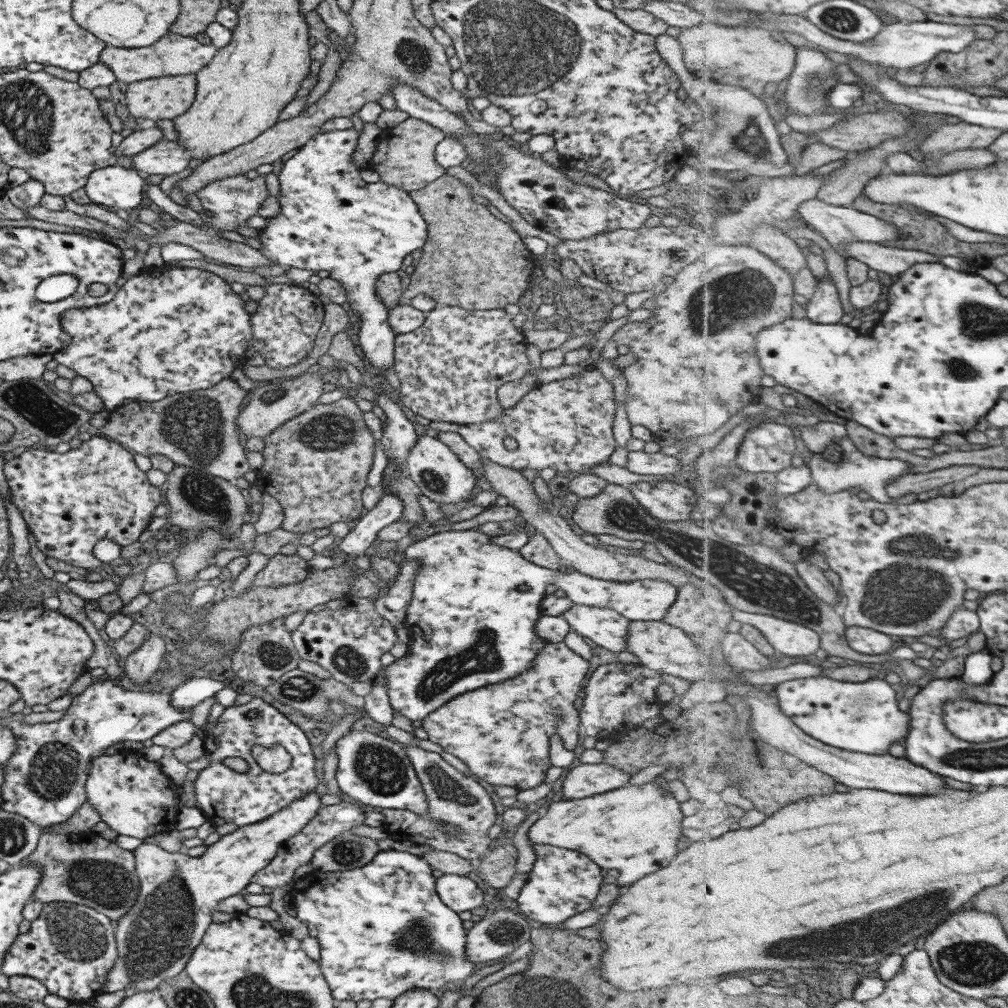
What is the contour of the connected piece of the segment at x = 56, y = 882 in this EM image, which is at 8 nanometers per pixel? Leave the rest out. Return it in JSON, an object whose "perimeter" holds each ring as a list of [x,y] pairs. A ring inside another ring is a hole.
{"perimeter":[[[90,831],[66,835],[43,833],[35,851],[22,861],[33,862],[42,871],[31,900],[83,904],[116,922],[130,910],[139,895],[133,852],[122,849],[115,840],[105,840]]]}

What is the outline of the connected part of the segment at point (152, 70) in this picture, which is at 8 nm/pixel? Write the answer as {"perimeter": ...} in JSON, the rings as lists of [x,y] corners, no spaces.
{"perimeter":[[[168,34],[148,48],[118,48],[106,45],[100,52],[99,62],[105,64],[115,74],[118,82],[132,84],[139,80],[160,78],[161,76],[180,76],[197,73],[210,64],[218,52],[213,44],[204,45],[189,36]]]}

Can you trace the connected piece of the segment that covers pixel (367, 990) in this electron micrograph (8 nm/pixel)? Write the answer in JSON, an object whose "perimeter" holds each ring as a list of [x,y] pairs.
{"perimeter":[[[390,849],[388,851],[378,851],[376,853],[376,856],[368,862],[368,864],[365,864],[364,866],[361,866],[360,868],[353,868],[352,870],[343,870],[343,871],[336,871],[336,872],[326,872],[321,871],[320,869],[312,870],[307,876],[302,877],[301,879],[295,880],[290,885],[290,894],[292,894],[292,897],[289,898],[289,902],[293,904],[293,907],[295,908],[296,914],[295,916],[297,919],[302,922],[302,924],[306,925],[306,928],[309,930],[309,935],[313,936],[314,938],[318,939],[318,942],[320,943],[321,948],[321,959],[319,960],[320,963],[320,969],[322,972],[322,976],[326,979],[326,982],[329,984],[332,996],[335,998],[336,1002],[339,1002],[341,1000],[355,1000],[356,1002],[358,1000],[376,1000],[379,998],[387,998],[393,1001],[397,996],[400,996],[402,993],[405,993],[406,991],[412,990],[414,987],[428,989],[434,992],[436,996],[439,996],[441,993],[443,993],[444,989],[450,988],[450,987],[456,987],[462,985],[464,980],[466,978],[469,978],[474,972],[477,972],[476,970],[476,964],[475,962],[472,962],[471,960],[467,959],[467,956],[465,955],[465,944],[466,944],[466,935],[467,931],[462,927],[462,922],[464,920],[460,919],[458,917],[458,913],[454,912],[451,908],[448,908],[442,901],[441,898],[438,896],[437,890],[435,889],[435,882],[436,877],[434,877],[434,874],[432,873],[433,868],[429,865],[428,862],[425,861],[422,857],[419,857],[418,855],[411,854],[410,852],[405,851],[397,851],[396,849]]]}

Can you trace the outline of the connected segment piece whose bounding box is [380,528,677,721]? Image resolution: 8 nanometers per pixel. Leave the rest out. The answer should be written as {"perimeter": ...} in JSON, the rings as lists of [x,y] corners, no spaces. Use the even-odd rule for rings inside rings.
{"perimeter":[[[477,528],[450,530],[427,536],[405,550],[406,560],[419,564],[405,622],[412,639],[405,656],[382,667],[380,676],[386,685],[391,708],[412,721],[426,719],[434,710],[464,692],[514,678],[532,666],[538,651],[548,643],[534,630],[538,617],[543,614],[540,602],[546,596],[548,584],[564,590],[566,596],[576,604],[609,608],[630,621],[662,621],[677,597],[677,588],[660,579],[616,582],[592,578],[576,570],[561,572],[534,564],[518,550],[489,543],[489,538]],[[520,586],[528,586],[528,590],[521,591]]]}

